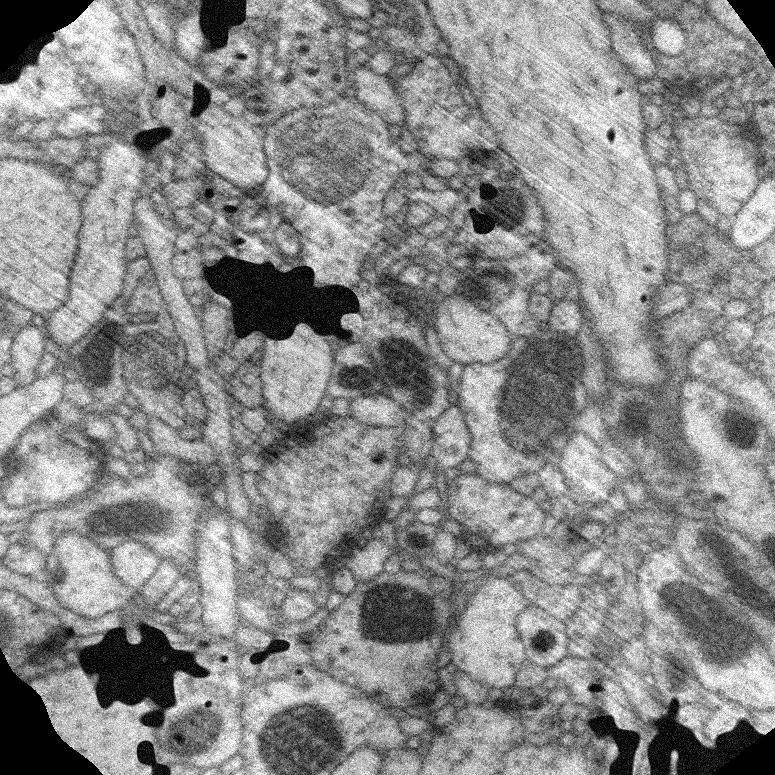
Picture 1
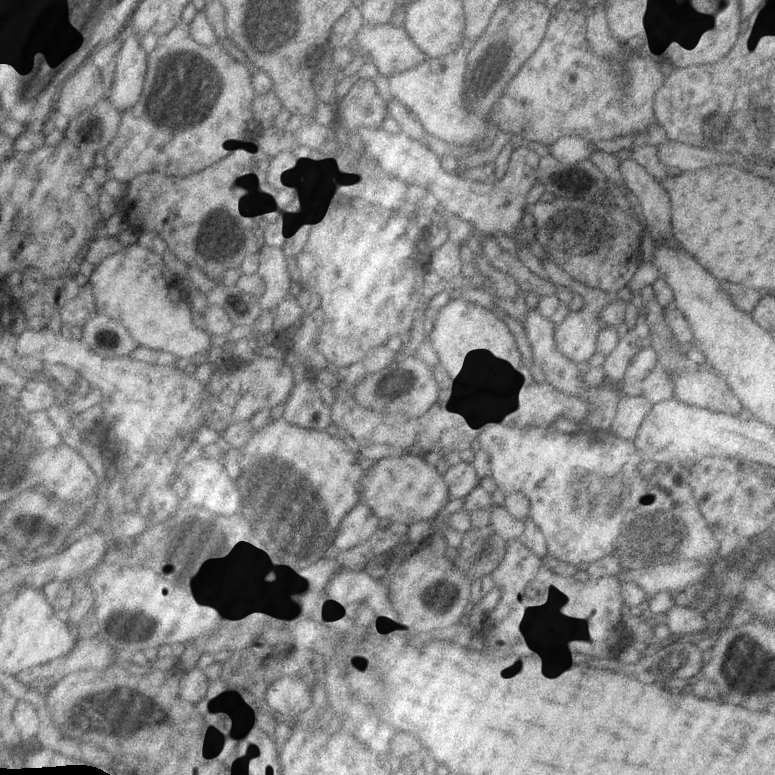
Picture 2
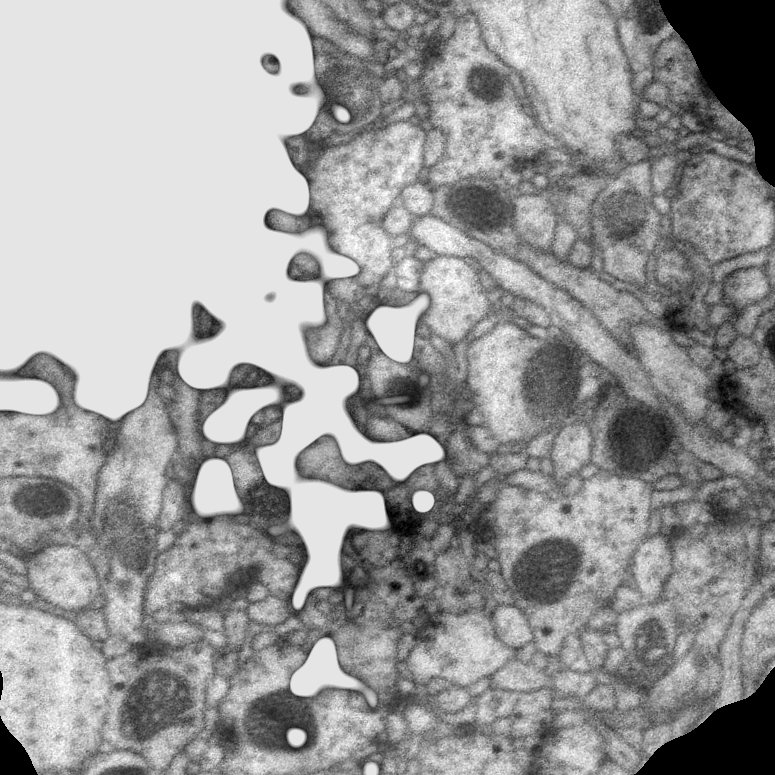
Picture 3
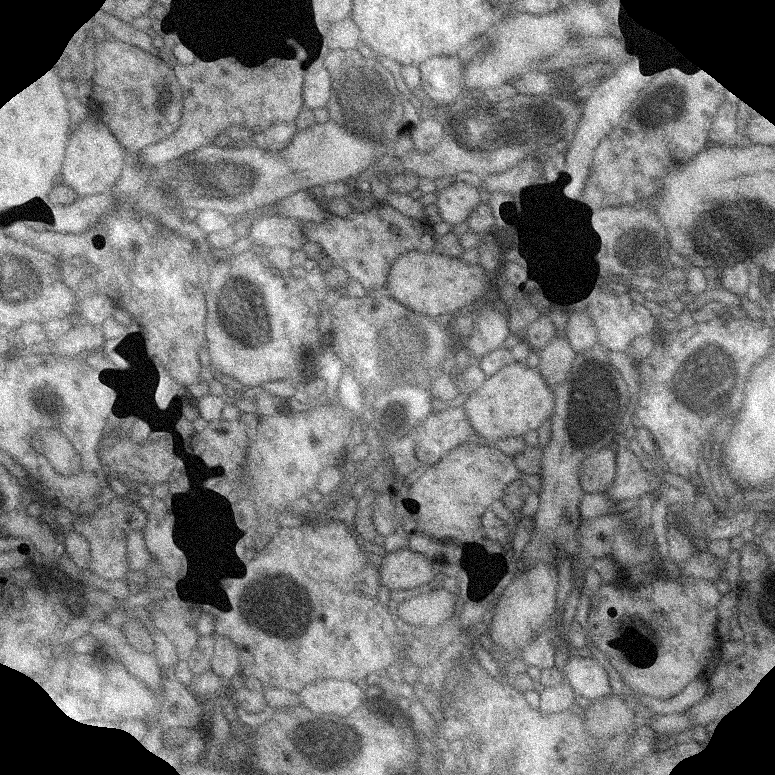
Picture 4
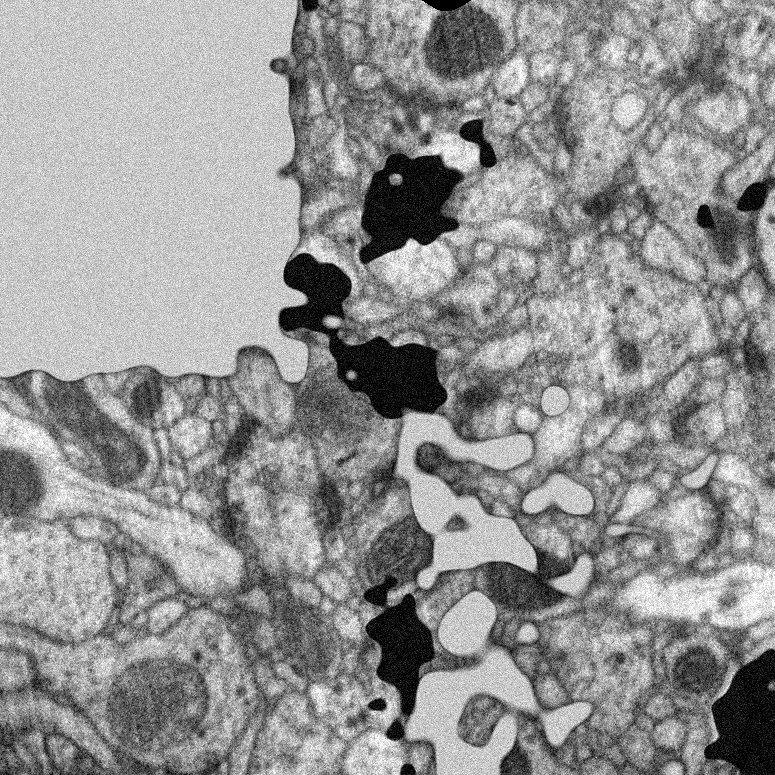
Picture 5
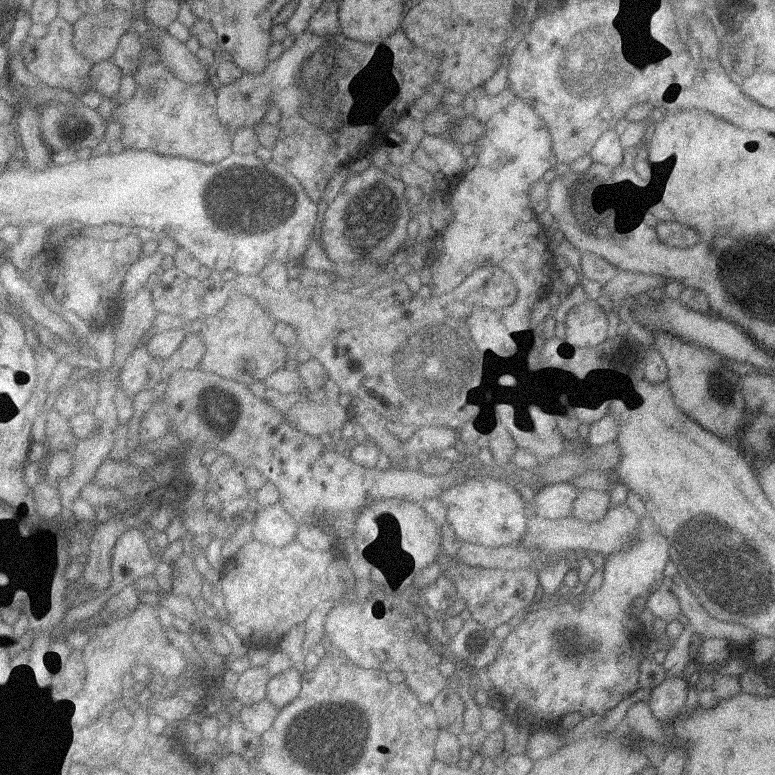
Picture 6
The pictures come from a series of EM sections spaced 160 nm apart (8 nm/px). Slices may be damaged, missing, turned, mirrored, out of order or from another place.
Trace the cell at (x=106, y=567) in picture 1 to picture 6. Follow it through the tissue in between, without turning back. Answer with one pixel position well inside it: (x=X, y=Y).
(x=370, y=15)

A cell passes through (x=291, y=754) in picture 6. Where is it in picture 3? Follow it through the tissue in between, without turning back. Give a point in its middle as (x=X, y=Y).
(x=725, y=208)

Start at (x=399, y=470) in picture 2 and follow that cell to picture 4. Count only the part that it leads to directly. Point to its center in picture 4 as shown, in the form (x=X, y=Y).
(x=515, y=401)

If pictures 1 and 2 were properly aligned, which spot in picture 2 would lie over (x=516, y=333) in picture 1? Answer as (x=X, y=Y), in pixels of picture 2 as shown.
(x=342, y=519)

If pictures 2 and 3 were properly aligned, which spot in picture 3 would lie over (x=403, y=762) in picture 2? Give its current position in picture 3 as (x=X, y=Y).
(x=676, y=148)

